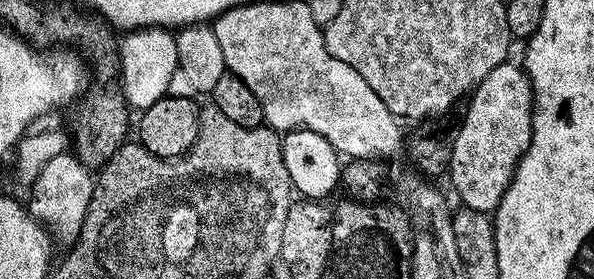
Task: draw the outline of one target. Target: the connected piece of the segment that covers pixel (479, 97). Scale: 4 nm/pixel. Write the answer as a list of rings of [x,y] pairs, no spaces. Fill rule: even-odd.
[[[505,62],[490,70],[467,101],[468,113],[456,136],[451,137],[452,160],[447,175],[460,195],[459,203],[470,210],[495,213],[516,173],[516,165],[532,137],[532,84],[519,63]]]

